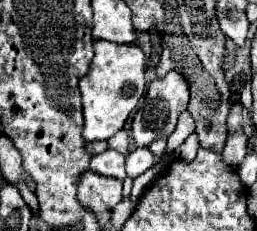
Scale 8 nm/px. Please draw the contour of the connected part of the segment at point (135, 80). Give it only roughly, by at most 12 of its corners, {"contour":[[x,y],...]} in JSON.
{"contour":[[94,41],[82,137],[106,141],[144,95],[138,45]]}

